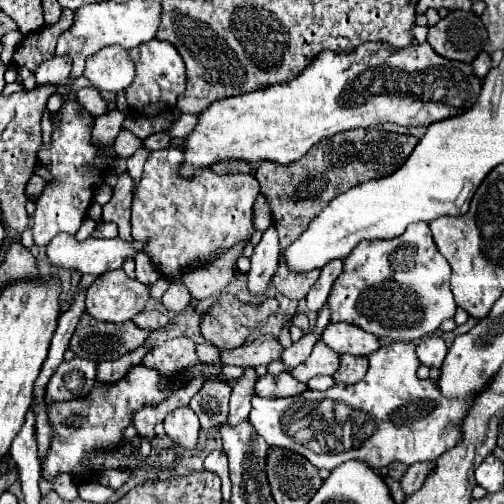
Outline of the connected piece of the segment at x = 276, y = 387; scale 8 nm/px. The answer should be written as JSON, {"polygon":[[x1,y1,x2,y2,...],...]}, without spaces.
{"polygon":[[288,371,280,375,264,375,256,381,256,395,258,397,292,397,306,391,306,383,296,381]]}

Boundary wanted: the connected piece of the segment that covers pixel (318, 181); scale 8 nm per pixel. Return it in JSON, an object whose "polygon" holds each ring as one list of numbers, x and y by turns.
{"polygon":[[354,129,316,143,300,161,294,161,292,165,276,165,270,161,260,163,254,177,260,183,260,193,270,203,280,247,286,249,292,241,296,241,316,213,336,193,344,193,362,181,392,175,396,169,400,169,416,143,418,137,412,135,382,129]]}

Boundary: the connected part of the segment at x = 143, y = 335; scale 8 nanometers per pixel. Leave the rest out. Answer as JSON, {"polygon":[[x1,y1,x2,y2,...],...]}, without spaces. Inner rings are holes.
{"polygon":[[84,313,70,339,70,349,80,359,112,361,140,347,150,333,150,329,142,329,132,321,120,325,102,323]]}

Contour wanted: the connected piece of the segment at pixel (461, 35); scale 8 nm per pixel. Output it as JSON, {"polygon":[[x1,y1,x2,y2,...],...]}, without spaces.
{"polygon":[[456,11,440,19,438,25,428,29,430,47,440,53,440,57,472,63,482,51,482,43,488,33,478,15,472,11]]}

